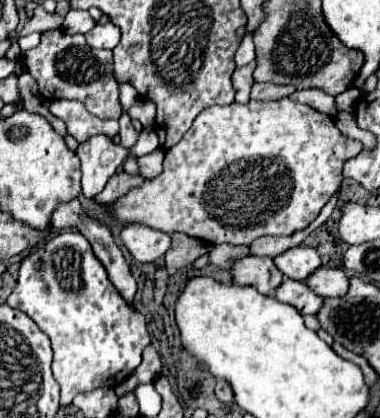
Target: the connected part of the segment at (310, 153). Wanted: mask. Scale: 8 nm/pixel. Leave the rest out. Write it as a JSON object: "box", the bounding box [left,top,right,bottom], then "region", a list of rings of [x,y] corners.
{"box":[113,99,363,245],"region":[[[267,99],[267,101],[249,101],[249,103],[231,103],[231,105],[215,105],[211,109],[205,109],[191,125],[191,129],[183,135],[183,139],[173,145],[167,153],[165,153],[165,161],[163,161],[163,173],[151,181],[145,181],[139,189],[131,189],[131,193],[127,193],[127,197],[121,197],[115,205],[113,205],[113,215],[123,221],[123,223],[143,223],[149,225],[157,231],[163,233],[185,233],[189,237],[201,239],[207,245],[219,245],[219,243],[231,243],[231,245],[249,245],[253,243],[257,237],[263,235],[293,235],[295,231],[305,229],[323,209],[323,205],[339,191],[341,181],[343,181],[343,165],[351,159],[357,157],[361,153],[363,145],[355,139],[345,137],[337,125],[335,119],[319,113],[317,109],[313,109],[311,105],[303,105],[297,103],[293,99]]]}

